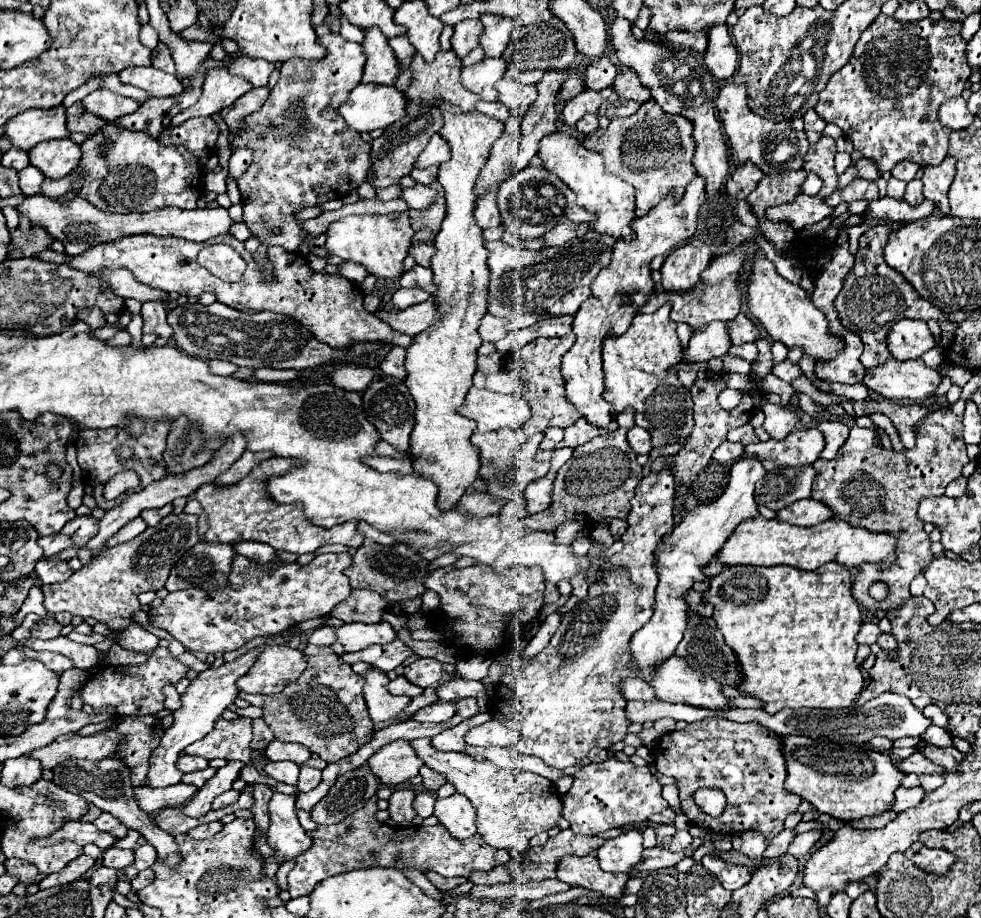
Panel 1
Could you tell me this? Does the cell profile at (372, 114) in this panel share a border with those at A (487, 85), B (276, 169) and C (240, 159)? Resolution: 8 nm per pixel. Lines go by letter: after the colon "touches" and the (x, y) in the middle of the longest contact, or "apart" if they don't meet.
A: apart
B: touches (342, 117)
C: apart

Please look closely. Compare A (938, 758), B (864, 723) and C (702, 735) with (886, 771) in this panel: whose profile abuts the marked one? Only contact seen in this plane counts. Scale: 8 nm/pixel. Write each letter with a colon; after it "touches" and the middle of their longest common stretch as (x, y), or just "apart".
A: apart
B: touches (850, 743)
C: touches (785, 770)

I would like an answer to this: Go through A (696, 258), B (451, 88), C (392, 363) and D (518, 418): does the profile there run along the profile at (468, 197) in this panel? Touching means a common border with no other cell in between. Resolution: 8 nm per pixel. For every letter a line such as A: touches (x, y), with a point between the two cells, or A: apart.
A: apart
B: touches (456, 106)
C: touches (404, 365)
D: touches (464, 415)

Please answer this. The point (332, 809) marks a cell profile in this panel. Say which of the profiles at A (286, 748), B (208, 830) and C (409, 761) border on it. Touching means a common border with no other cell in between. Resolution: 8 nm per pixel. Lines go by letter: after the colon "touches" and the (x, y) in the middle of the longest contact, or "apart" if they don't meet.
A: apart
B: apart
C: touches (373, 774)

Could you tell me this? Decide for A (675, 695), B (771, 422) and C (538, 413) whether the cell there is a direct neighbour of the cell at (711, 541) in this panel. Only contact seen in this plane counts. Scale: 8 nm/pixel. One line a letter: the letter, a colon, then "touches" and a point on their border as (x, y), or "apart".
A: touches (659, 666)
B: apart
C: apart

